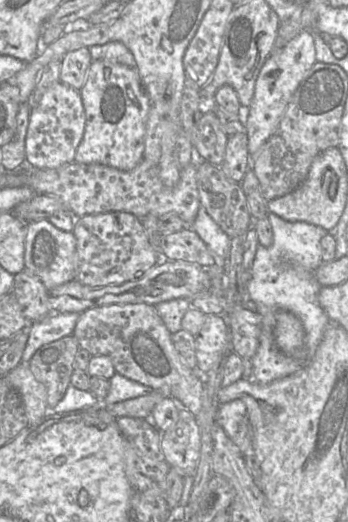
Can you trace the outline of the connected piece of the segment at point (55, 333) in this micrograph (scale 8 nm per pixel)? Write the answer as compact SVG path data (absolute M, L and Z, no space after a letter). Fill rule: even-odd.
M53 312L39 322L30 323L30 332L22 354L22 362L29 362L42 346L72 335L80 313Z

